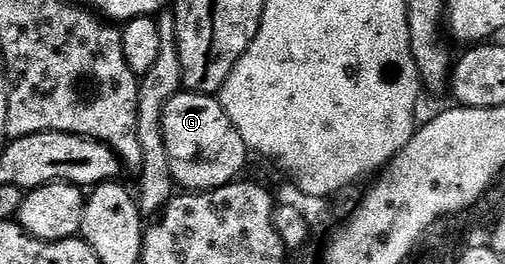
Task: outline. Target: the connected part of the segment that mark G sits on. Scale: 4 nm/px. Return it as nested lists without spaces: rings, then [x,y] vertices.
[[[184,90],[169,98],[163,115],[163,133],[171,177],[180,189],[212,192],[240,179],[239,171],[249,157],[249,149],[241,134],[237,134],[237,126],[233,126],[229,114],[225,114],[223,103],[215,96]]]

